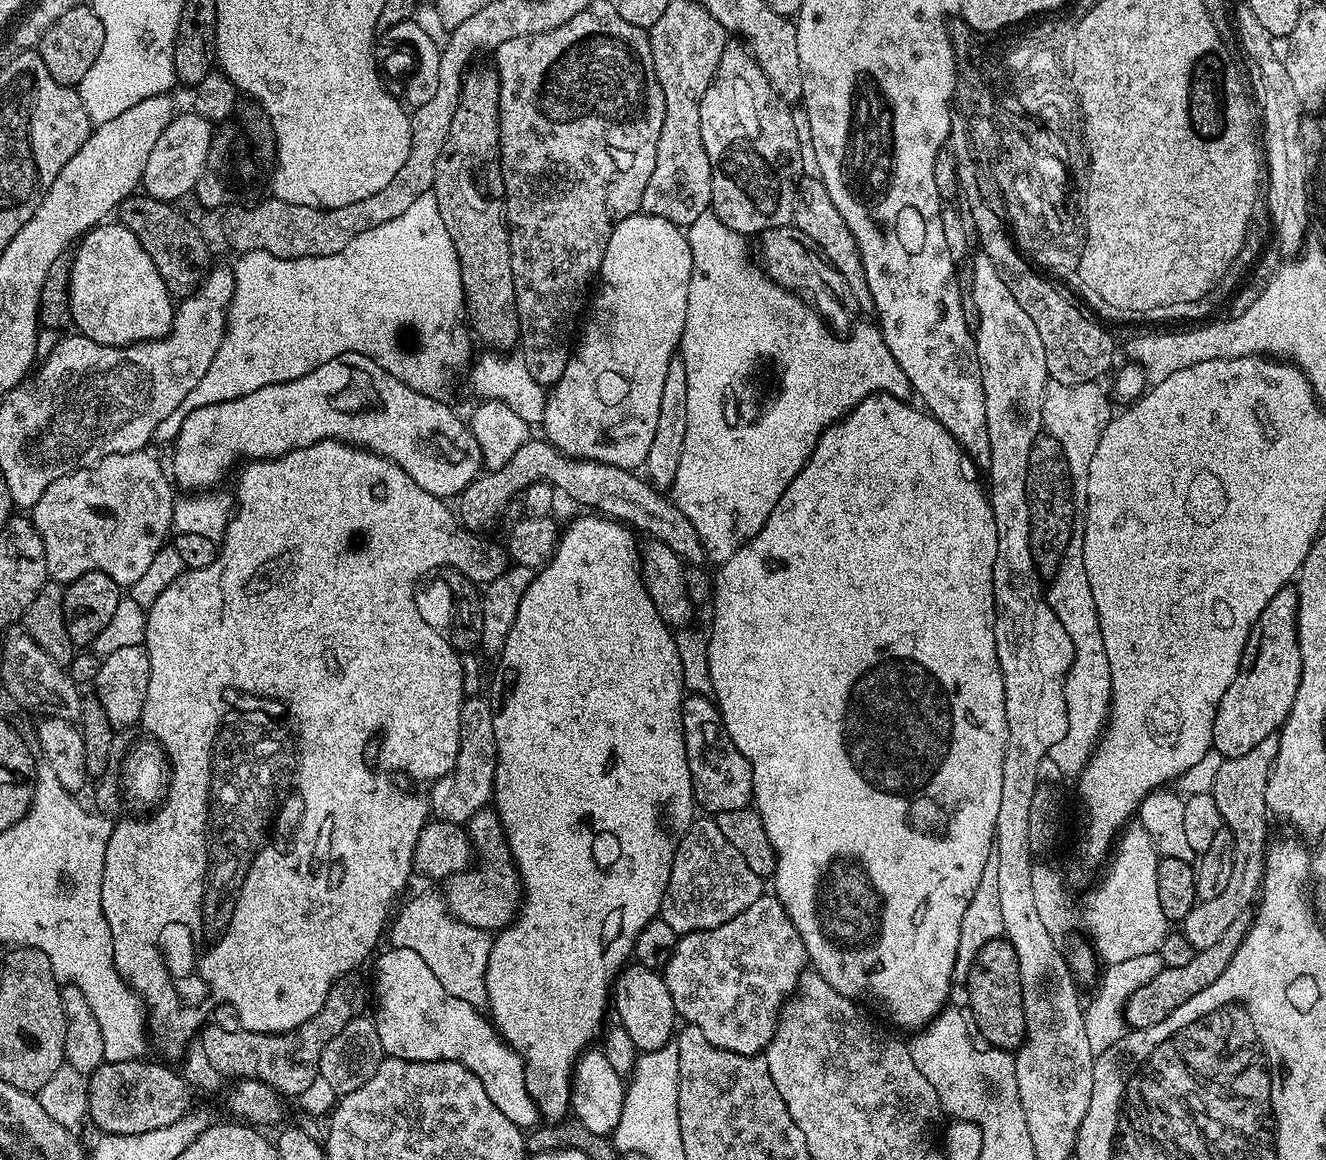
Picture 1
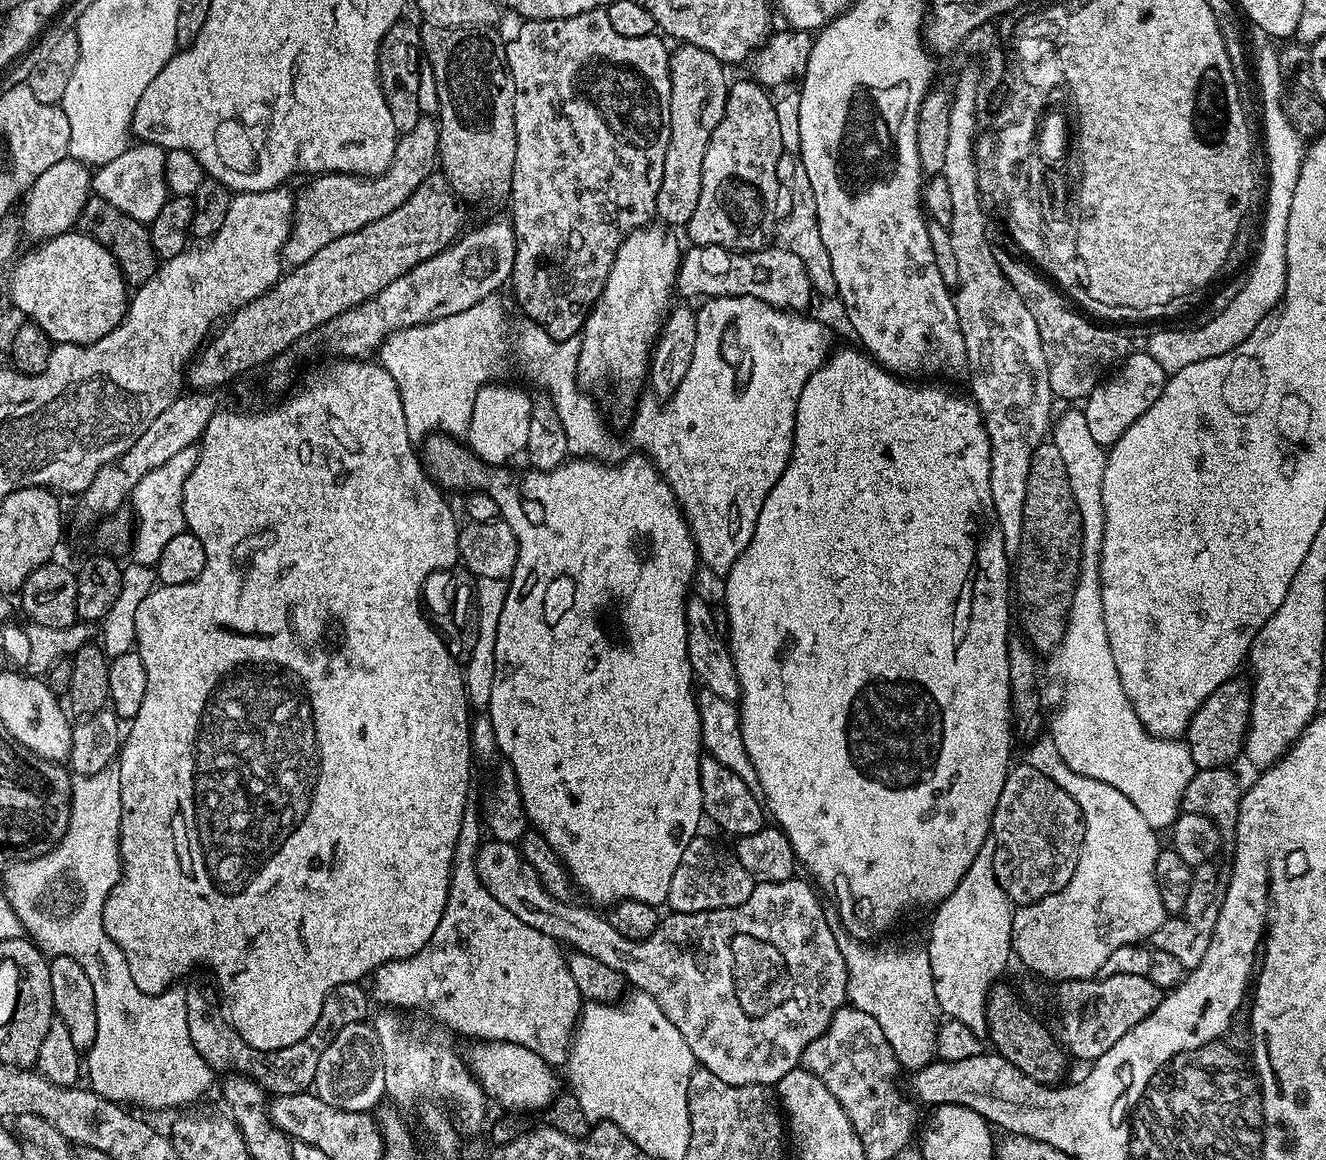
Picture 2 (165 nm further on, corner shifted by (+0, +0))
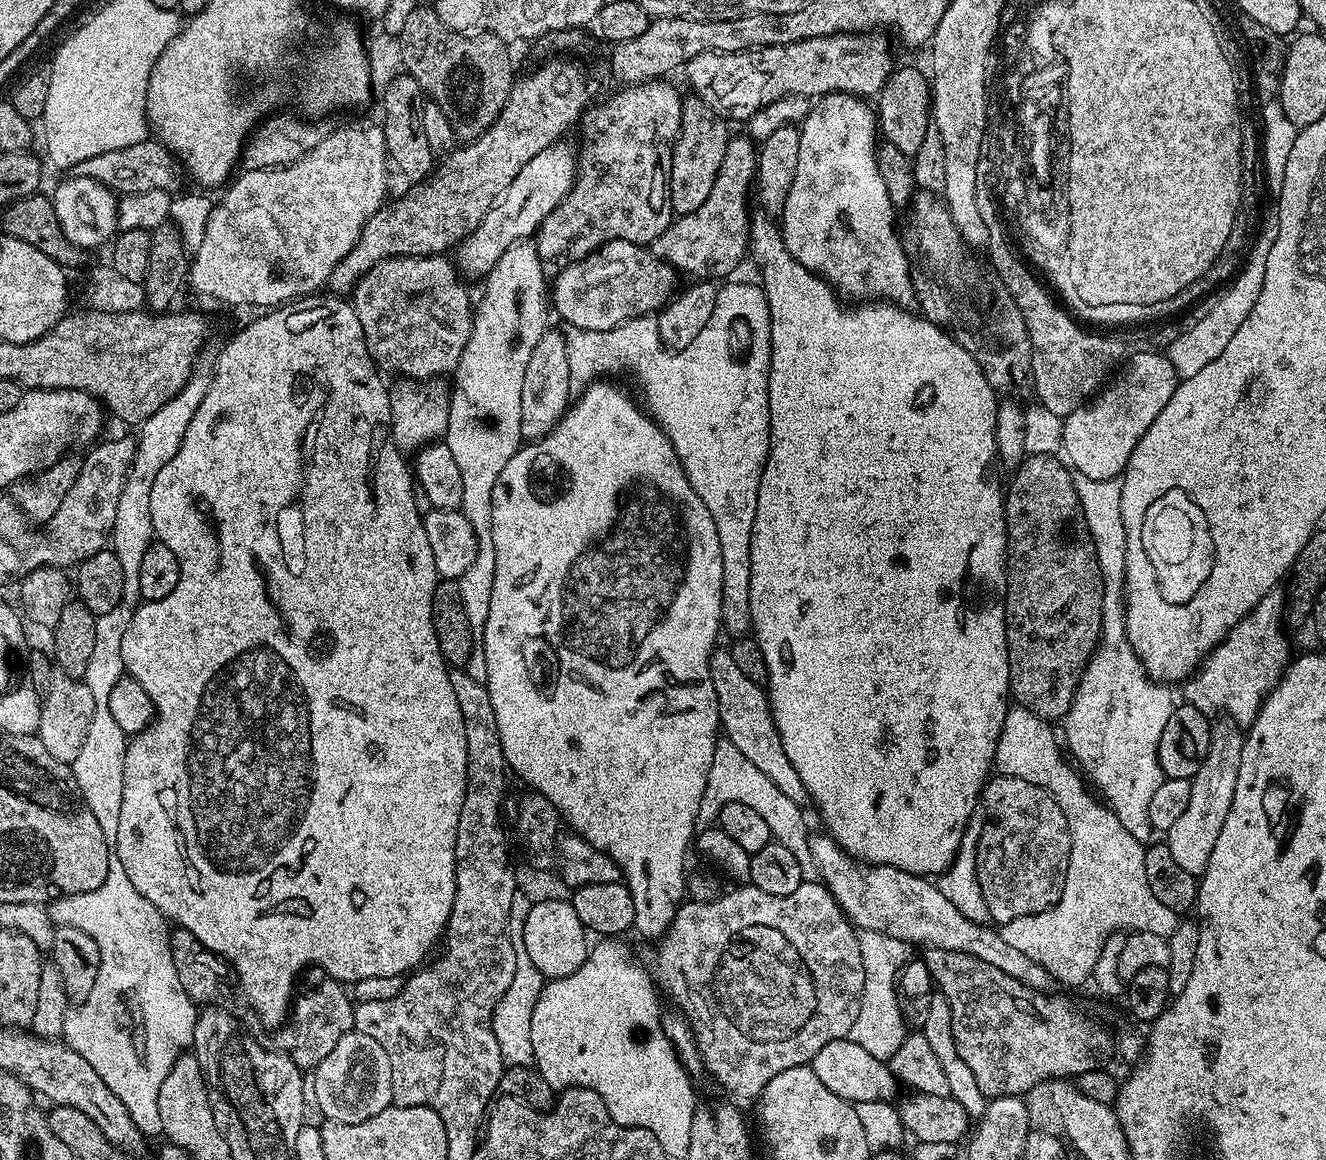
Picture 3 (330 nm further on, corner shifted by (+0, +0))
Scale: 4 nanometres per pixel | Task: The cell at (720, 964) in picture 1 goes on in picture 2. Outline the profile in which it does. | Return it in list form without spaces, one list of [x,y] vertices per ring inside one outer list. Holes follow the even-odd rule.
[[[491,838],[485,839],[479,850],[476,851],[475,862],[482,886],[486,886],[486,890],[490,890],[490,894],[494,894],[494,898],[498,898],[498,902],[502,902],[502,906],[506,906],[506,910],[510,910],[510,914],[514,914],[514,918],[522,918],[522,922],[526,922],[526,926],[534,926],[534,930],[546,934],[561,945],[569,944],[569,949],[594,957],[603,965],[610,966],[611,970],[620,972],[629,985],[633,984],[631,986],[633,989],[650,994],[650,998],[654,998],[654,1002],[658,1002],[662,1014],[666,1014],[666,1018],[670,1018],[670,1022],[674,1022],[674,1026],[678,1026],[678,1034],[682,1034],[682,1038],[686,1038],[686,1046],[690,1046],[697,1065],[710,1070],[710,1074],[722,1078],[722,1082],[730,1082],[734,1086],[746,1086],[747,1084],[774,1086],[779,1080],[786,1077],[786,1074],[797,1068],[806,1046],[810,1046],[816,1038],[821,1036],[830,1026],[838,1009],[845,1007],[848,999],[846,962],[842,958],[842,950],[838,950],[838,942],[826,922],[825,905],[820,904],[819,898],[816,897],[817,889],[807,879],[804,881],[800,880],[801,878],[793,878],[781,884],[778,882],[757,883],[752,889],[750,898],[746,898],[746,902],[733,908],[710,910],[709,912],[672,912],[661,919],[654,934],[650,934],[645,940],[631,940],[618,934],[618,930],[614,930],[614,926],[610,926],[607,915],[600,913],[599,916],[596,913],[599,911],[595,907],[583,908],[582,905],[576,904],[577,902],[572,900],[559,900],[551,896],[546,890],[546,886],[542,886],[534,866],[530,866],[530,862],[517,845]]]

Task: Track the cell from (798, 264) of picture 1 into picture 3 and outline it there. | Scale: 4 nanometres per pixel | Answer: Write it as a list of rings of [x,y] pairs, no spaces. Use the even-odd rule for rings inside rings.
[[[625,240],[606,242],[586,258],[559,269],[555,276],[556,281],[553,284],[551,281],[550,284],[550,304],[555,315],[557,312],[565,320],[565,325],[584,330],[614,330],[614,326],[622,326],[627,320],[639,321],[640,316],[651,317],[659,313],[678,291],[678,273],[675,268],[670,267],[666,261],[659,260],[651,247]]]

